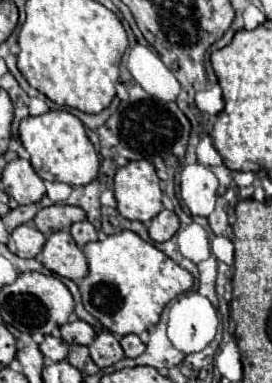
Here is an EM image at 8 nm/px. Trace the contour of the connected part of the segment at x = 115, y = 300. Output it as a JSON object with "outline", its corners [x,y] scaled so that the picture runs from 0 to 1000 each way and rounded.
{"outline":[[[474,601],[313,637],[305,663],[327,684],[327,715],[290,742],[305,799],[430,877],[518,872],[563,856],[599,804],[710,747],[710,721],[680,700]]]}

